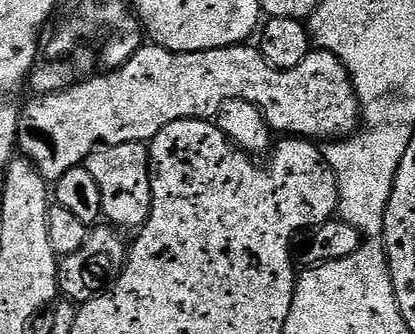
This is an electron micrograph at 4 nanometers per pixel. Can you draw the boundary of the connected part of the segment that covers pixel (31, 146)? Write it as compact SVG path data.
M151 43L141 44L140 50L132 56L125 65L121 65L118 69L101 72L101 77L92 77L89 81L73 83L64 90L63 93L51 93L39 99L32 99L32 102L25 107L24 113L20 117L20 132L18 134L18 149L27 160L32 162L33 167L43 175L45 181L55 183L59 177L66 175L66 171L83 166L88 160L88 156L105 145L117 145L118 143L126 143L127 141L143 141L151 143L158 135L158 131L162 131L162 127L170 127L170 123L178 123L179 121L203 121L205 119L215 118L216 113L222 107L222 103L226 103L230 99L246 99L246 103L250 103L254 107L258 107L258 111L262 111L262 115L266 119L266 123L276 135L291 135L296 139L311 139L316 143L327 143L333 139L347 139L357 132L358 126L362 121L360 112L360 101L356 97L356 92L352 86L352 77L346 71L346 67L332 53L323 51L313 51L308 54L306 59L302 59L302 63L298 63L298 67L293 69L275 69L272 64L267 61L259 48L252 43L241 43L231 45L230 47L222 47L221 49L208 49L204 53L171 53L168 49L163 49L161 45L153 45Z

